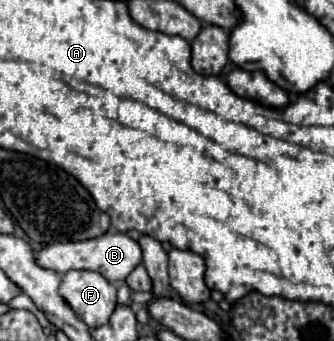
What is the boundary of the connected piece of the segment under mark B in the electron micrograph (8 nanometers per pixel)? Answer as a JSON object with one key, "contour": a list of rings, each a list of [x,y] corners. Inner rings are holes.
{"contour":[[[104,233],[102,237],[88,239],[88,241],[68,241],[68,243],[46,245],[36,255],[36,261],[38,265],[46,269],[54,269],[58,273],[68,273],[70,269],[88,269],[104,275],[110,281],[118,281],[118,279],[126,279],[128,273],[142,263],[142,249],[126,233]]]}

